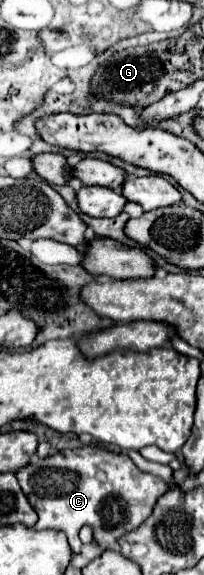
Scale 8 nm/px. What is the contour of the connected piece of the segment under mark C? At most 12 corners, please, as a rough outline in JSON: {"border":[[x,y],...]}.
{"border":[[126,452],[34,456],[16,476],[74,553],[84,524],[106,550],[168,488]]}

